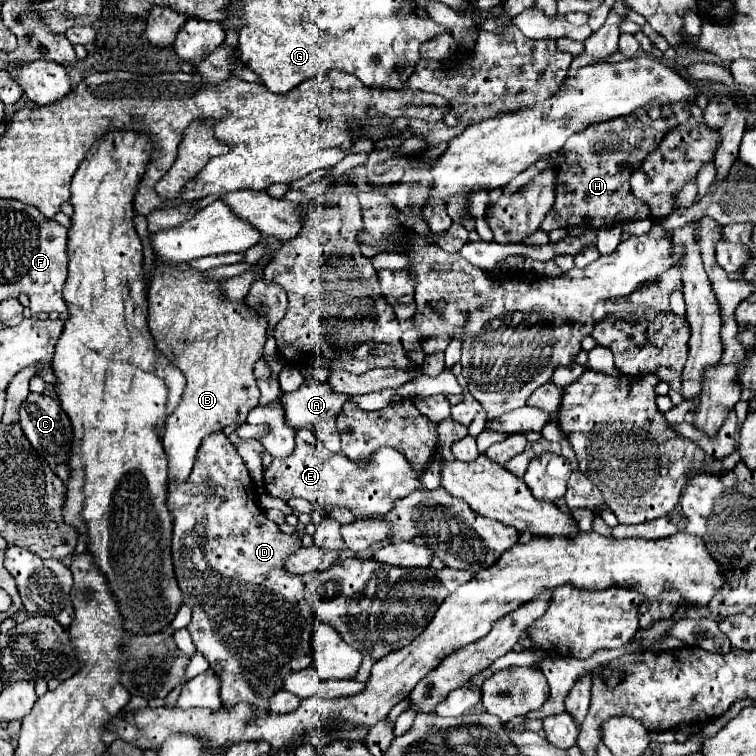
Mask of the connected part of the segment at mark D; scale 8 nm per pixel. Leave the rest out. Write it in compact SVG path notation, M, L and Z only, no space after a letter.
M215 432L209 434L199 452L197 452L197 460L195 466L191 470L191 476L187 478L187 482L171 482L169 486L169 498L167 498L167 506L175 518L173 522L173 564L175 564L175 576L179 582L179 588L183 592L183 604L187 604L193 610L193 618L189 622L189 632L193 636L193 642L197 646L197 650L207 658L209 666L221 676L221 700L223 706L233 706L237 702L249 702L255 708L259 708L261 712L267 712L269 706L269 698L281 690L283 680L287 674L303 670L307 666L311 666L313 658L311 658L311 630L313 630L313 622L315 622L315 612L309 606L307 598L305 598L305 588L301 582L301 576L295 576L291 572L285 570L285 560L301 548L301 538L297 534L283 534L279 530L279 526L271 520L267 520L265 512L257 506L255 502L255 490L253 490L253 480L249 476L249 470L245 466L245 462L241 460L241 456L237 454L235 446L229 442L229 438L223 432Z

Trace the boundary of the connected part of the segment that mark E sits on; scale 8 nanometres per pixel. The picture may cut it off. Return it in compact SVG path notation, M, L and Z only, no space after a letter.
M297 430L295 452L289 458L275 458L265 470L265 488L275 498L305 498L321 514L329 514L333 508L347 508L355 518L381 516L393 510L395 500L421 490L419 476L407 464L407 458L397 450L377 450L377 460L351 462L345 454L331 454L311 430Z

